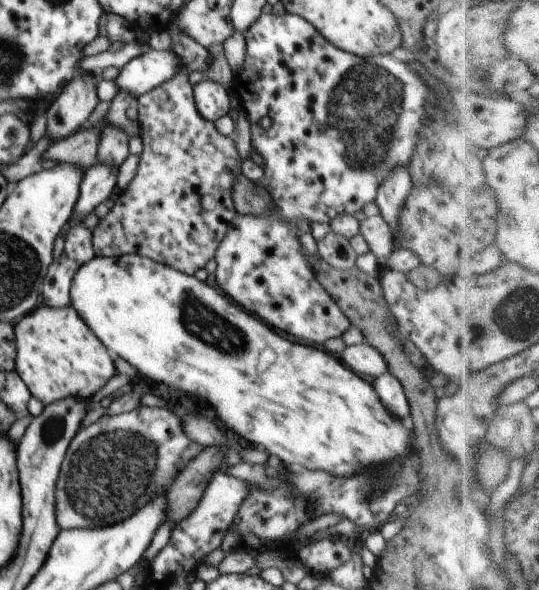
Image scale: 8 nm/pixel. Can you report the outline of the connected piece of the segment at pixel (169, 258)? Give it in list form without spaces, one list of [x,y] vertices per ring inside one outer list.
[[[172,24],[170,27],[170,51],[181,59],[183,65],[172,79],[142,94],[136,101],[139,111],[137,121],[143,141],[140,163],[127,189],[117,192],[115,205],[93,229],[93,248],[96,256],[138,254],[194,276],[198,269],[204,268],[206,263],[215,257],[226,230],[238,215],[231,195],[237,174],[241,173],[242,160],[234,140],[220,134],[214,122],[205,120],[198,113],[193,96],[194,86],[188,80],[192,72],[206,73],[212,64],[209,62],[212,55],[207,48],[187,36],[176,25]]]

